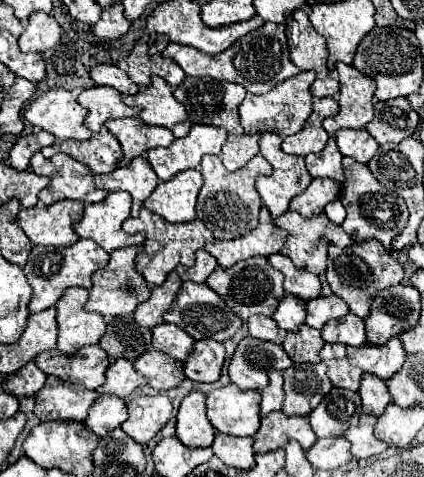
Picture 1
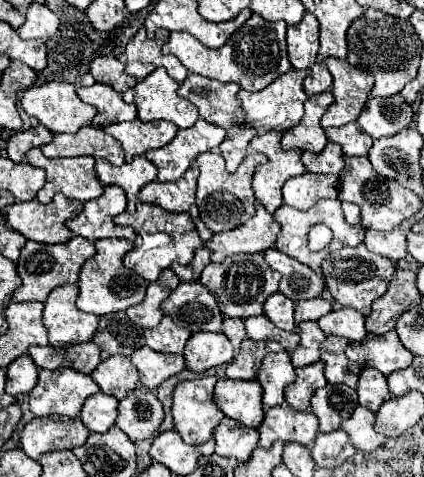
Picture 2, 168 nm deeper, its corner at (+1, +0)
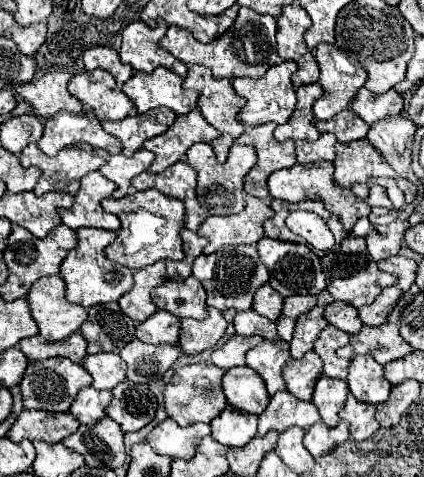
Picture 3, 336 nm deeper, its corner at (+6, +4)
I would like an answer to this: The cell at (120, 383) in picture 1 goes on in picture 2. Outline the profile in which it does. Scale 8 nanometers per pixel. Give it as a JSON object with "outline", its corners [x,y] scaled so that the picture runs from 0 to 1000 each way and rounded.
{"outline":[[[264,744],[259,753],[241,757],[222,774],[217,795],[231,803],[241,824],[288,836],[292,828],[302,828],[321,811],[325,778],[321,778],[316,761],[307,757],[307,748]]]}

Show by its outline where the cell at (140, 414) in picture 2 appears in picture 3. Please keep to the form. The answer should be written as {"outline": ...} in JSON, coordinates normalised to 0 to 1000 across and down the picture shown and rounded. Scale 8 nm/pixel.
{"outline":[[[304,795],[285,799],[267,816],[267,841],[252,853],[252,870],[267,874],[285,899],[328,904],[366,874],[370,836],[347,807],[323,807]]]}

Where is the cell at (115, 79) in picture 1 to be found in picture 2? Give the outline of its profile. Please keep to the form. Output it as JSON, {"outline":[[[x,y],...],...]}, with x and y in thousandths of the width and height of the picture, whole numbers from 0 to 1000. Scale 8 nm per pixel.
{"outline":[[[264,115],[222,124],[212,132],[212,153],[222,157],[222,166],[231,174],[255,174],[278,195],[297,195],[302,187],[311,187],[325,174],[316,161],[307,161],[307,157],[297,161],[292,157],[292,136],[274,119],[264,119]]]}

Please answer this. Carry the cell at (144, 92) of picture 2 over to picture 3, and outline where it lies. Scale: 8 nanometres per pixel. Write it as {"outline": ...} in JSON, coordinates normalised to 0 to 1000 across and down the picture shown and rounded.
{"outline":[[[370,140],[356,153],[323,149],[295,178],[290,195],[318,212],[323,237],[342,237],[366,224],[399,224],[417,241],[450,237],[465,224],[465,191],[432,187],[432,161]]]}

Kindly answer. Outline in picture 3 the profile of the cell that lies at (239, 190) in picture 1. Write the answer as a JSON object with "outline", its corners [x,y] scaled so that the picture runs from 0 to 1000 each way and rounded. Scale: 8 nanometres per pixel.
{"outline":[[[465,300],[441,317],[441,342],[465,354],[465,417],[483,434],[493,451],[550,451],[568,447],[578,430],[578,400],[573,400],[573,371],[597,350],[606,325],[592,308],[578,304],[545,304],[540,329],[531,342],[507,333],[507,321],[493,300]]]}

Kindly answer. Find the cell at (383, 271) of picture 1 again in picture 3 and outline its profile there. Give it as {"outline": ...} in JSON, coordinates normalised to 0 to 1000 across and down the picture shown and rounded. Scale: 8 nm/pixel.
{"outline":[[[833,488],[804,505],[800,526],[776,526],[767,539],[757,539],[757,556],[762,556],[762,572],[771,581],[771,610],[785,618],[785,627],[804,627],[814,635],[828,635],[842,648],[880,635],[903,602],[927,597],[936,589],[932,577],[908,572],[889,560],[884,543],[866,526],[861,501],[842,497]]]}

